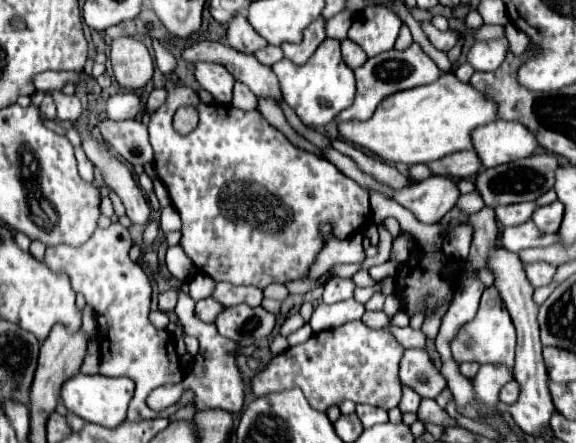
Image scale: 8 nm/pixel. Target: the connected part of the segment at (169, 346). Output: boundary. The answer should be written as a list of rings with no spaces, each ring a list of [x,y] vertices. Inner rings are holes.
[[[112,223],[108,229],[96,229],[90,241],[82,247],[58,245],[48,247],[44,263],[50,271],[66,273],[70,285],[76,293],[82,293],[86,303],[96,313],[98,323],[98,345],[102,355],[100,373],[102,375],[124,375],[134,381],[136,391],[128,409],[128,421],[144,421],[154,417],[168,417],[178,409],[178,405],[156,413],[148,409],[146,397],[152,389],[166,383],[180,383],[184,371],[180,367],[180,357],[174,347],[174,337],[168,331],[156,329],[150,319],[150,301],[152,301],[152,285],[148,275],[142,271],[138,263],[128,257],[132,247],[132,237],[126,227],[120,223]]]

